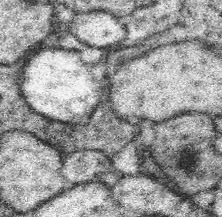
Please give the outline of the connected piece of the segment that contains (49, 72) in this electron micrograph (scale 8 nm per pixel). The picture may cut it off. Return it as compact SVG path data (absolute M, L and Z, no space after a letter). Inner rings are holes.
M44 48L36 52L21 68L21 84L18 87L20 95L34 113L64 124L86 124L104 96L100 84L92 78L78 51L58 48Z

